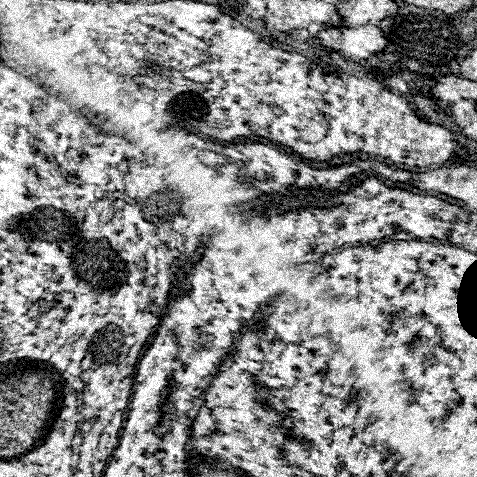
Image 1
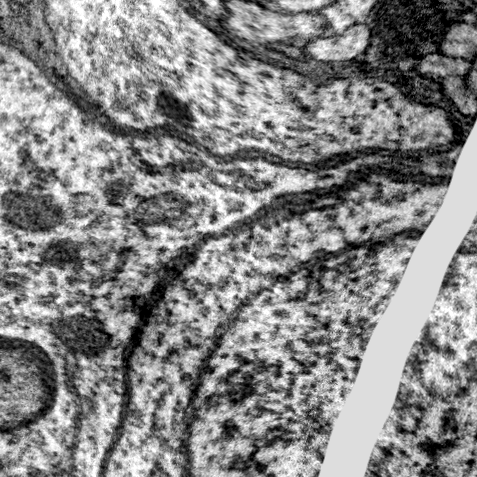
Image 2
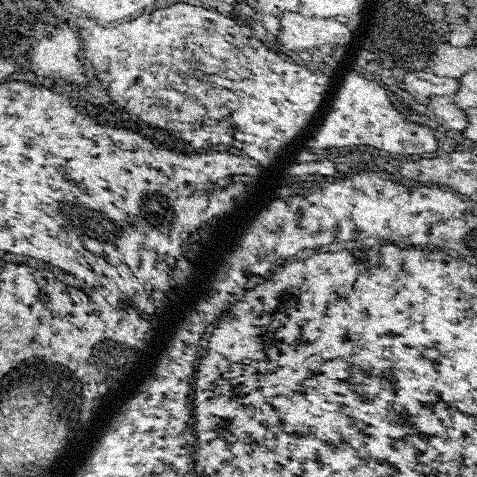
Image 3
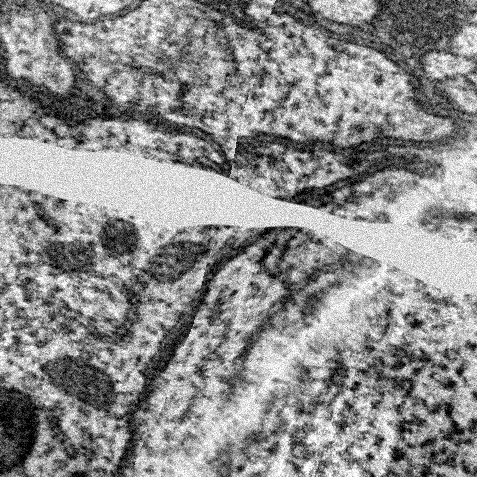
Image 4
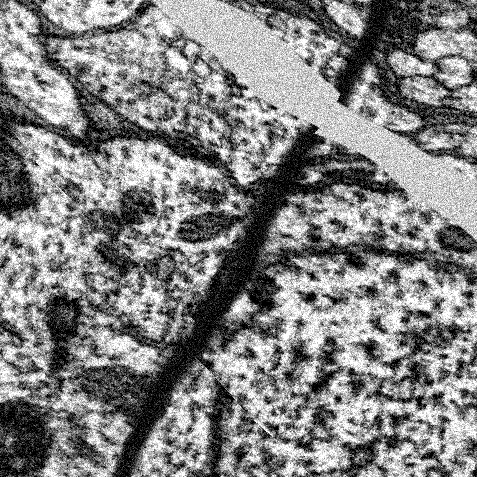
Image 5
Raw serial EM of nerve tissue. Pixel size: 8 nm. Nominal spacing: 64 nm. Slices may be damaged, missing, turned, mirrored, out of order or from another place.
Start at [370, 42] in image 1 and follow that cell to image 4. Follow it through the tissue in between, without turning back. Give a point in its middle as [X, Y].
[345, 9]

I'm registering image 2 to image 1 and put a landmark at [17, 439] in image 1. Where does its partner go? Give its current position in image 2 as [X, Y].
[17, 412]

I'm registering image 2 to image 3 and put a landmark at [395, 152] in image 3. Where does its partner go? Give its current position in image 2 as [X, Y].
[407, 150]

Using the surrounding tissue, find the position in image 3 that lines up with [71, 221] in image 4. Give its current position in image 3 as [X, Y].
[101, 186]

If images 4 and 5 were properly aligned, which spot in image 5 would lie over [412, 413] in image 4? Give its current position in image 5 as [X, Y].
[378, 408]

